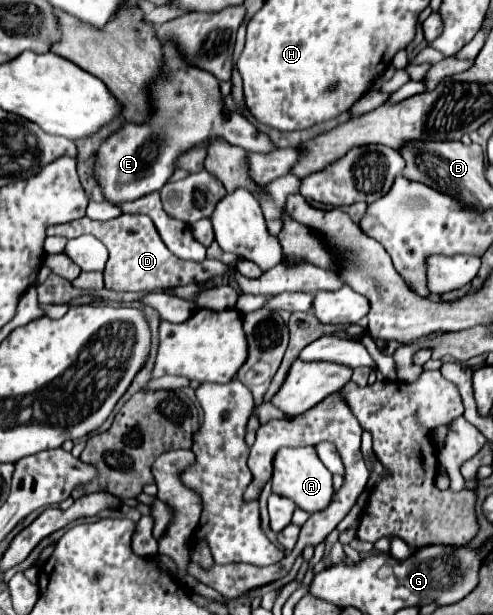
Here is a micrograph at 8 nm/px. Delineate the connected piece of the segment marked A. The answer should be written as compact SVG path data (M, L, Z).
M312 446L308 448L282 448L274 454L274 472L272 472L272 492L286 496L296 502L298 508L314 514L324 510L332 500L332 474L316 458Z

